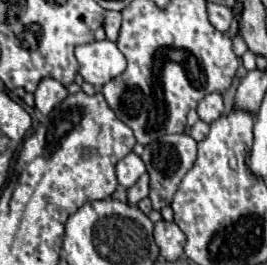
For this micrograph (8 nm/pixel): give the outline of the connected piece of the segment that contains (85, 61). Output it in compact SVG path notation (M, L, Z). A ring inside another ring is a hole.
M107 38L77 46L75 56L79 62L79 74L95 88L101 88L105 82L113 80L127 66L117 44Z

